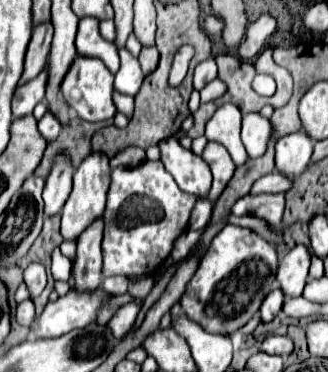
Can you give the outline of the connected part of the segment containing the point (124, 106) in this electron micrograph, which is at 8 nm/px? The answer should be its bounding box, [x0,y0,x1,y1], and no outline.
[115,91,133,119]

